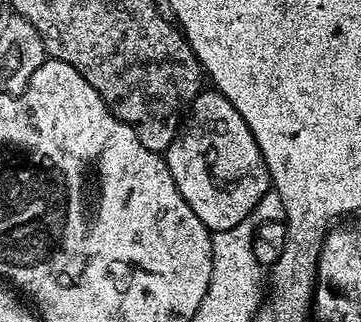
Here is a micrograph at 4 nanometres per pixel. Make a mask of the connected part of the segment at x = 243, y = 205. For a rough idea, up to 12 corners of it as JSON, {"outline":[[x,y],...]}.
{"outline":[[200,91],[165,159],[212,234],[271,175],[229,98]]}

